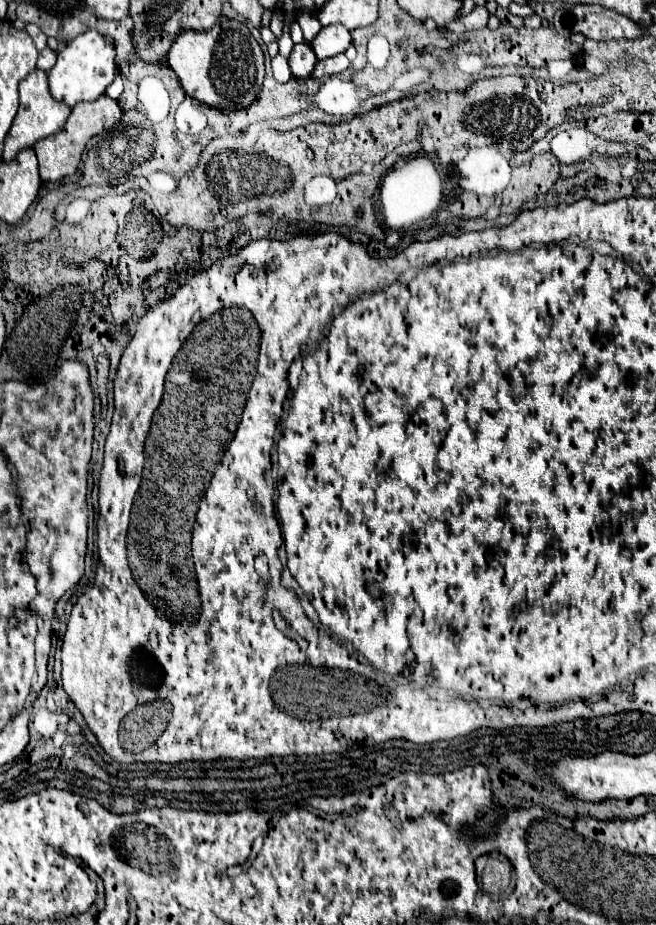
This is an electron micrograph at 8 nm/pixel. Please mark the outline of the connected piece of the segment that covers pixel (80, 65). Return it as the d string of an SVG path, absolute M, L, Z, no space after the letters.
M86 31L70 41L60 53L56 65L48 73L50 95L56 101L64 101L68 107L74 107L78 101L92 101L104 95L106 87L112 83L116 75L114 63L114 45L106 41L98 31Z

